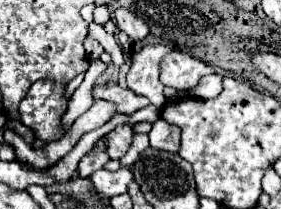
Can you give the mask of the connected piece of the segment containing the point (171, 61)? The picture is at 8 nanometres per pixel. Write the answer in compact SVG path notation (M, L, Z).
M173 50L165 56L161 62L161 82L163 86L175 88L179 92L187 92L199 84L199 80L207 74L213 74L213 68L201 62L199 58L193 58L189 54L183 54L179 50Z

